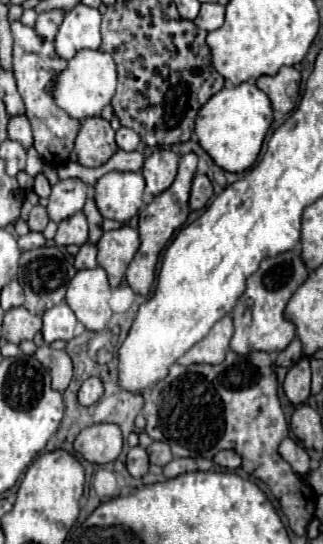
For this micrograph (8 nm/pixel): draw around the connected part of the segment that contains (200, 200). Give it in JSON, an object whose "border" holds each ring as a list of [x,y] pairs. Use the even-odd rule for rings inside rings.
{"border":[[[197,174],[191,186],[189,206],[191,210],[201,210],[207,205],[207,200],[213,196],[213,182],[205,174]]]}

